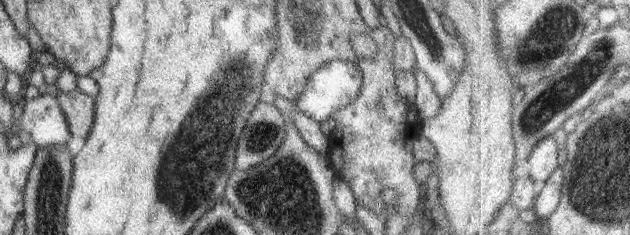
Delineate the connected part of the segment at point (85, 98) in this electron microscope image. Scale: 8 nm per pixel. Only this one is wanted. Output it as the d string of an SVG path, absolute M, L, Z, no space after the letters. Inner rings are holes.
M59 92L57 102L65 113L67 126L72 136L87 138L95 116L95 100L93 97L80 92Z

